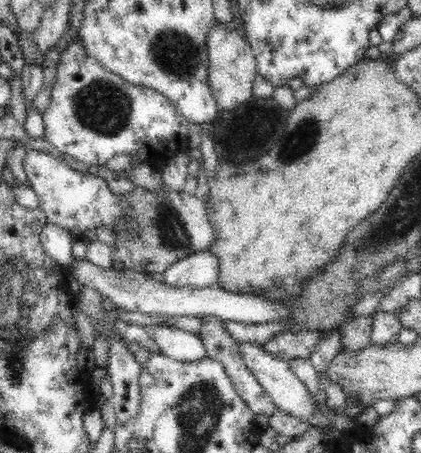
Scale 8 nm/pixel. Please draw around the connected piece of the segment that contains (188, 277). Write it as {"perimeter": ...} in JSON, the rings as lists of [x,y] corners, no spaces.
{"perimeter":[[[202,250],[174,262],[163,273],[164,282],[176,287],[204,288],[216,286],[220,266],[210,250]]]}

